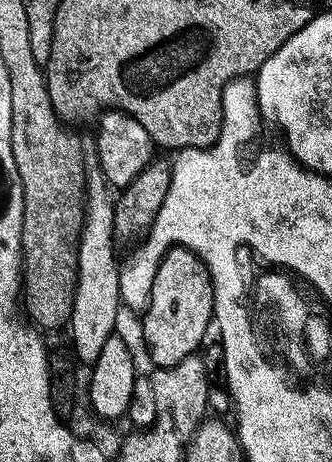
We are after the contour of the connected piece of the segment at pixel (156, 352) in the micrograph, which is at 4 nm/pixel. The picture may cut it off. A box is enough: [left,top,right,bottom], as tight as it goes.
[142,245,214,368]

